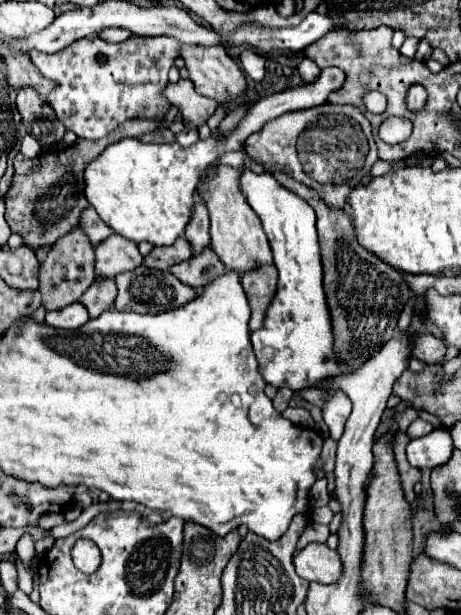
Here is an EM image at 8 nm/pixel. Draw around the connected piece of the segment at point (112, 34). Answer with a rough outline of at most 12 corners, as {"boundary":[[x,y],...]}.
{"boundary":[[113,29],[101,31],[105,41],[123,41],[131,37],[131,31]]}

